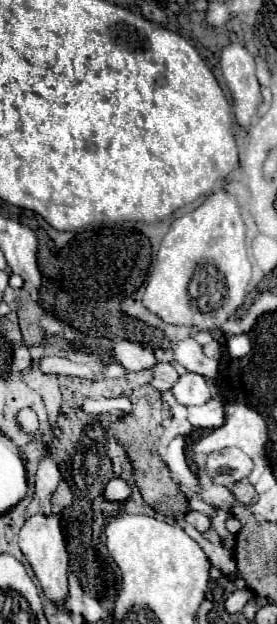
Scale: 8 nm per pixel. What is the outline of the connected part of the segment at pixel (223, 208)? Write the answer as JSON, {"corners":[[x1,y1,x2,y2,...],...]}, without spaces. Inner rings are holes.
{"corners":[[219,188,211,192,201,206,183,214,171,224,157,252,157,264,149,276,143,294,143,304,169,324,185,324,197,326,199,330,213,330,219,328,221,322,243,304,249,282,251,282,251,262,247,258,245,248,245,222,235,198,227,190],[203,262,213,264,219,272,223,272,227,286,227,294,221,306,211,310,209,314,203,314,197,306,193,306,191,296,187,292,195,268]]}

